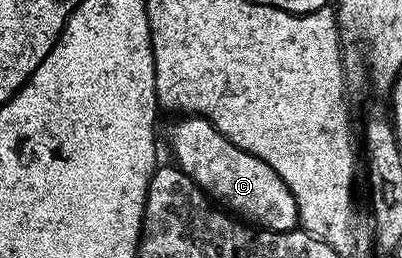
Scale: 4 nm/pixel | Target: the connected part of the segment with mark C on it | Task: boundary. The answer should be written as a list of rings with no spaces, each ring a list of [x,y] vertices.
[[[183,114],[171,124],[167,144],[175,155],[174,167],[179,168],[197,187],[203,189],[212,201],[218,202],[228,213],[242,218],[246,223],[266,228],[268,232],[293,232],[299,224],[297,202],[289,186],[261,158],[233,146],[225,134],[194,114]]]

